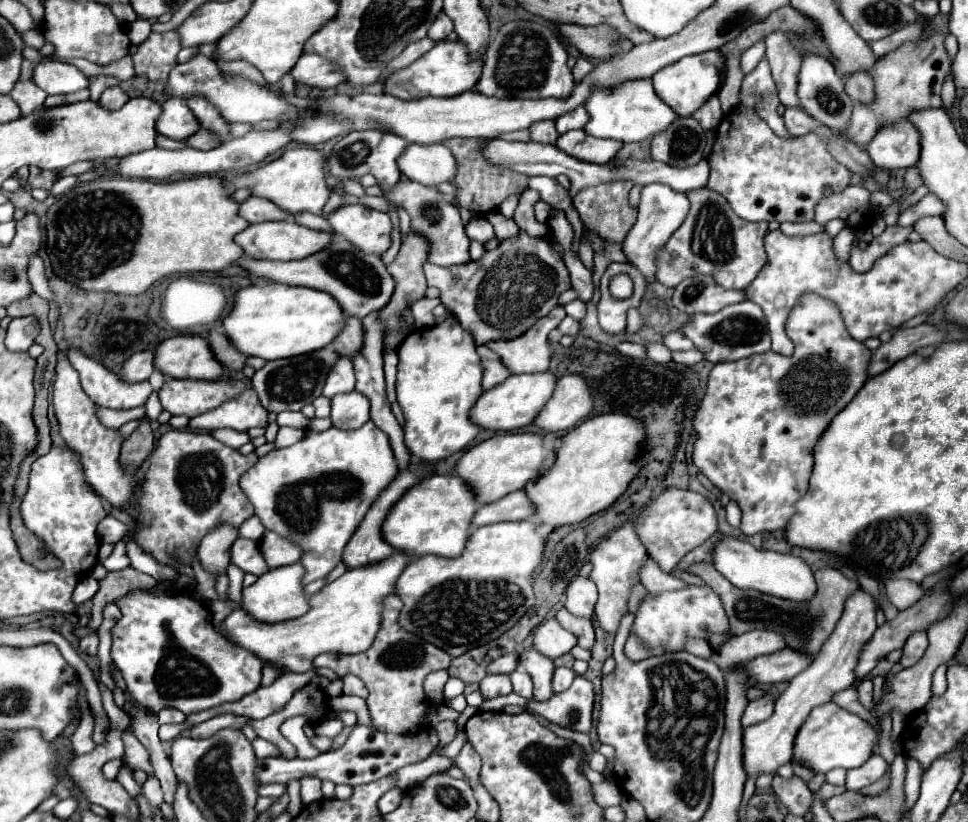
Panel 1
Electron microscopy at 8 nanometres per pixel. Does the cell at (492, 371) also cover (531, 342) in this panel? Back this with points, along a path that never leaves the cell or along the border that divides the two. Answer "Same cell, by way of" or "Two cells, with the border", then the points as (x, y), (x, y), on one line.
Two cells, with the border (486, 345), (489, 350), (492, 350), (492, 353), (495, 353), (500, 358), (500, 361), (505, 365), (510, 375)

